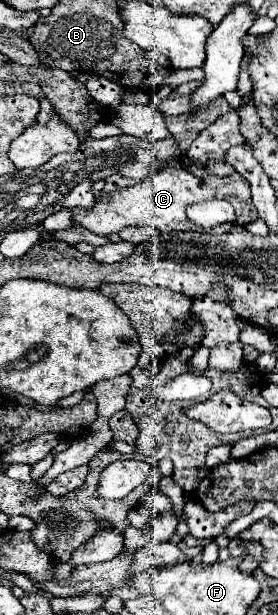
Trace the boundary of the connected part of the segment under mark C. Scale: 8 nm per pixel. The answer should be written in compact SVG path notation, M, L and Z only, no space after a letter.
M161 167L161 171L153 171L149 179L139 181L131 187L123 187L113 191L111 195L101 195L93 203L93 207L71 207L71 223L85 227L87 231L107 237L111 233L119 233L123 227L129 225L153 225L161 233L169 231L197 231L197 225L193 225L185 217L185 207L195 201L207 201L207 199L227 199L235 213L239 223L243 225L247 219L255 217L255 207L251 203L251 191L245 177L233 173L227 177L215 177L207 175L205 179L195 177L193 173L185 171L183 167Z

